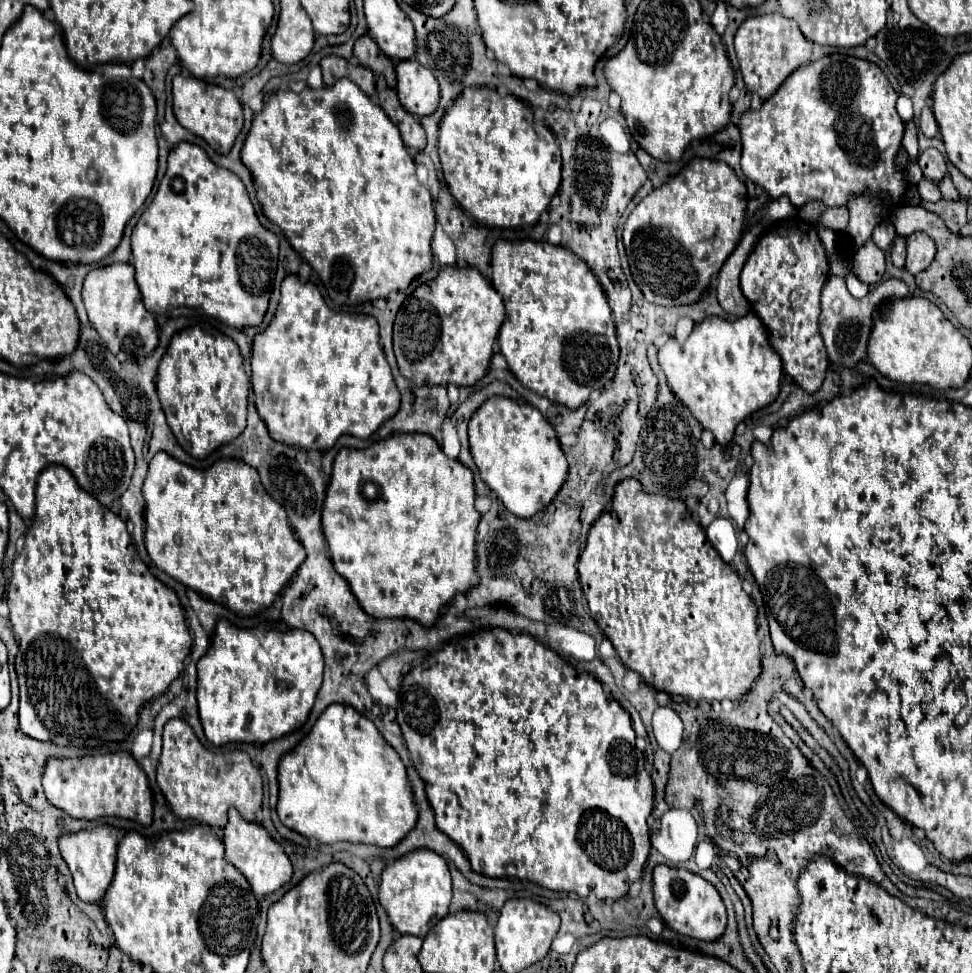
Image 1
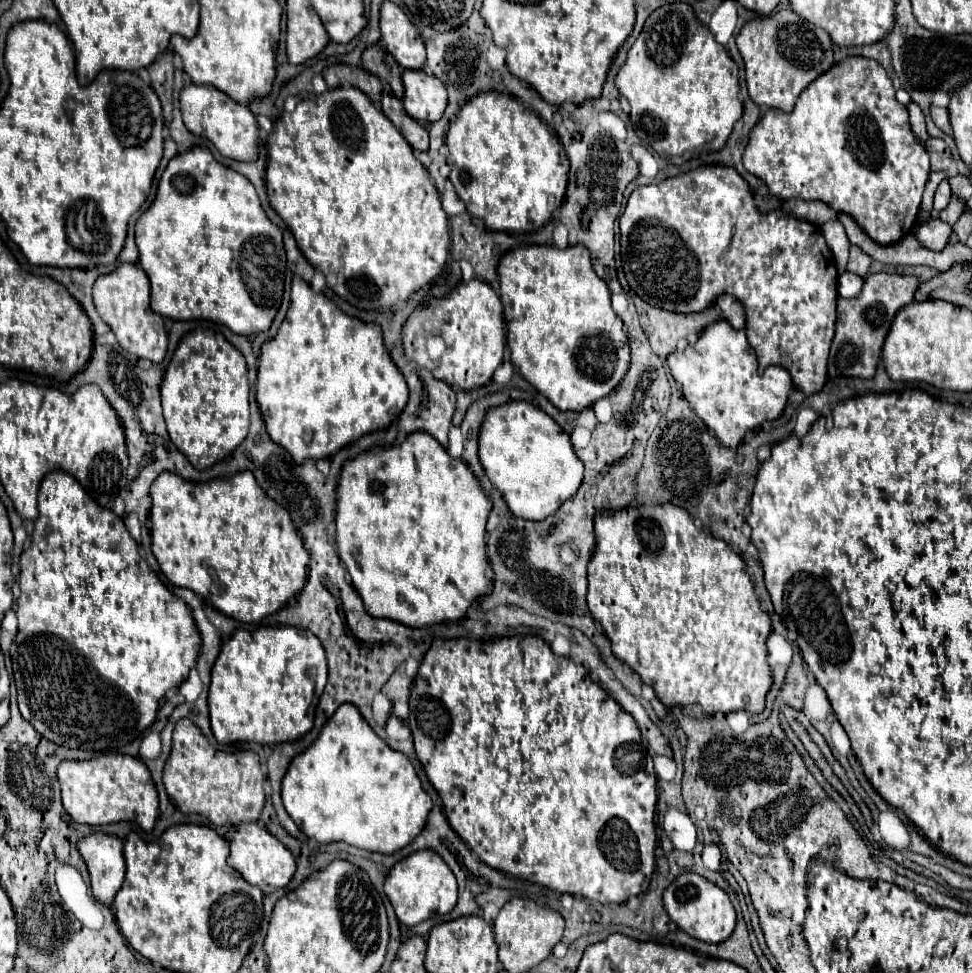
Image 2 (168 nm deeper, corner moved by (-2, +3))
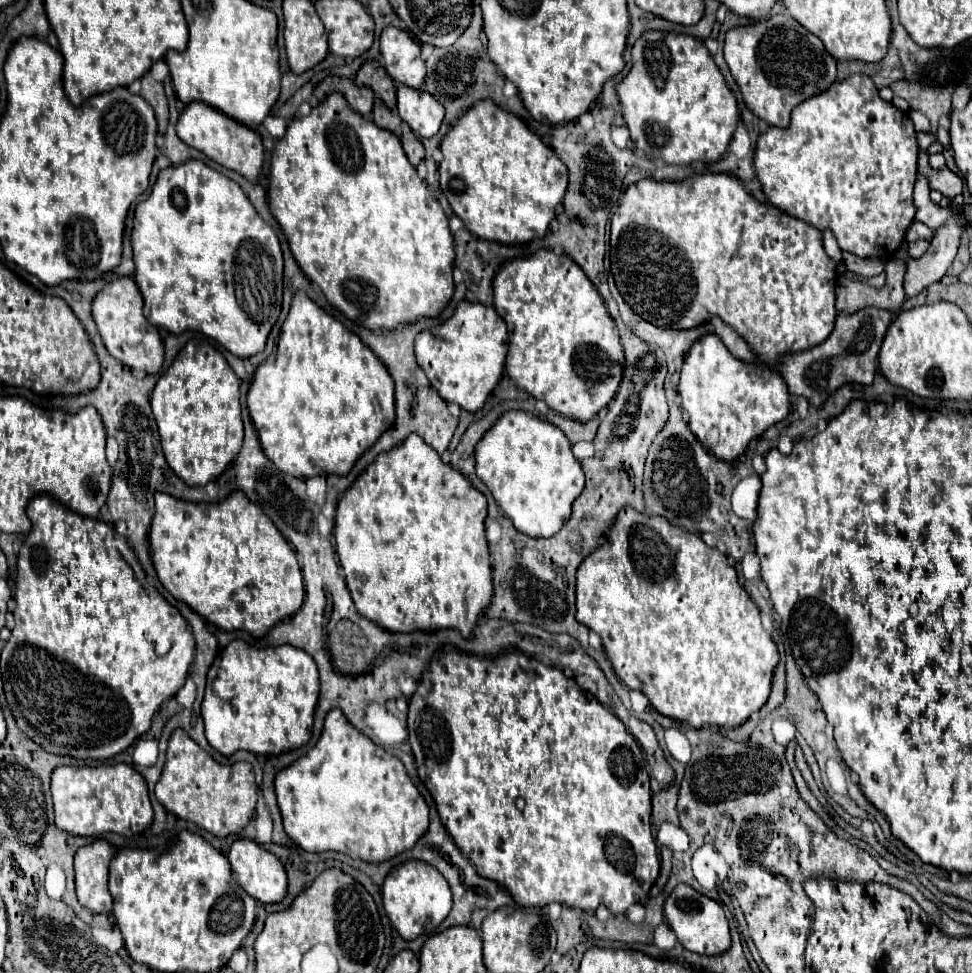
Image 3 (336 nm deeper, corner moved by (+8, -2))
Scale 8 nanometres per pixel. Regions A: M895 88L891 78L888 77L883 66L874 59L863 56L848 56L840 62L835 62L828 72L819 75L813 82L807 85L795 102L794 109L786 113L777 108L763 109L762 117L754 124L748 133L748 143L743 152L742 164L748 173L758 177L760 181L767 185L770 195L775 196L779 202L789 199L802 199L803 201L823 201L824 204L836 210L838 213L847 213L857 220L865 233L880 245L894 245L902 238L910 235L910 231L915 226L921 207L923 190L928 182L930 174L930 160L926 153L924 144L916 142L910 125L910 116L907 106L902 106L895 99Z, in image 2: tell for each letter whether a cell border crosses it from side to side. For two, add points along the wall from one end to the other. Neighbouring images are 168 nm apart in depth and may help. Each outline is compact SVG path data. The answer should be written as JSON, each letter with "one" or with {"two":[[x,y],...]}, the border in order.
{"A":"one"}

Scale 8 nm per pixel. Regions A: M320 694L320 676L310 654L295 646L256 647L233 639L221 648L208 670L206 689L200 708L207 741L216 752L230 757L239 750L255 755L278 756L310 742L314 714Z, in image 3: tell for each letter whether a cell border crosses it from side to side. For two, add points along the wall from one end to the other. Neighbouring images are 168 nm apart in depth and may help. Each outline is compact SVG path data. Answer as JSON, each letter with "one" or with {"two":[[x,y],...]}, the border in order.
{"A":"one"}

